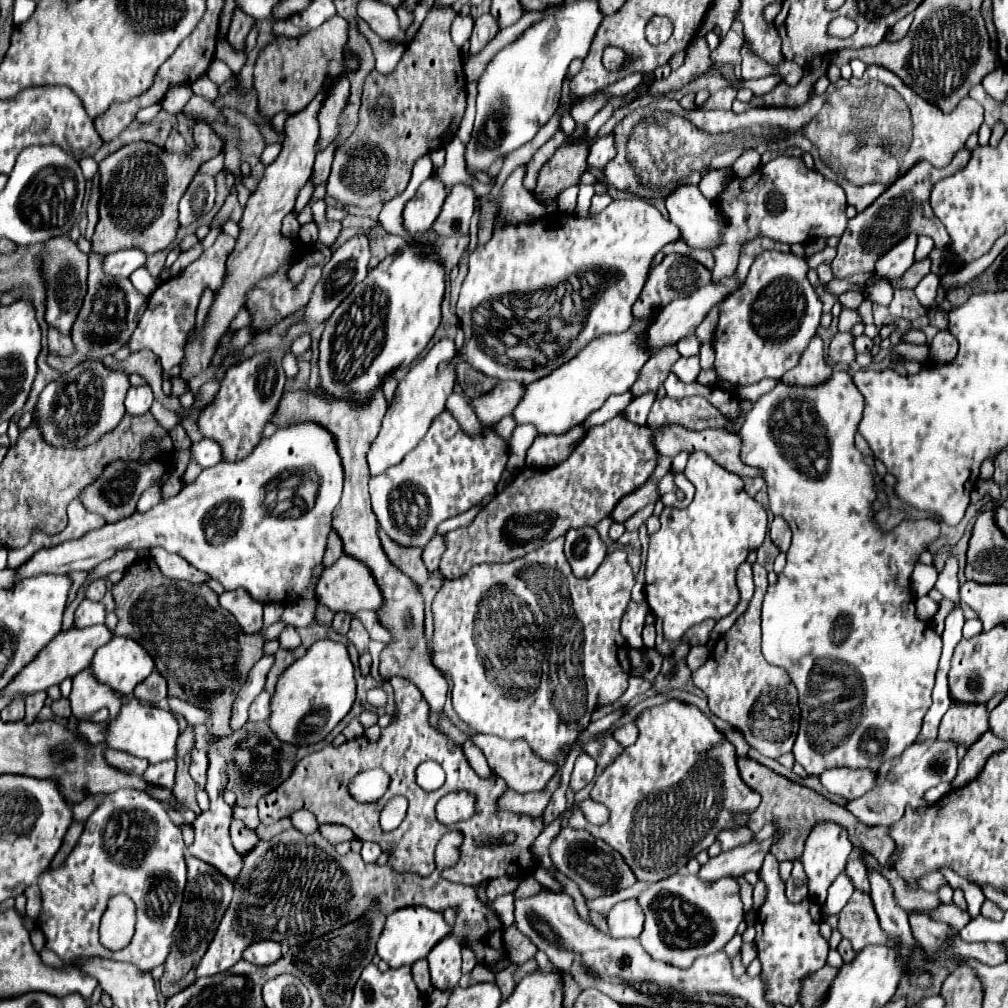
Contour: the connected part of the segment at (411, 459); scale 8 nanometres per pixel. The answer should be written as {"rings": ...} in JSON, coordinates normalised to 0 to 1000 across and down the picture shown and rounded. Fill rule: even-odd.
{"rings":[[[441,407],[434,417],[428,421],[426,429],[420,433],[420,437],[394,460],[384,464],[382,468],[370,472],[366,476],[366,490],[368,490],[368,504],[374,512],[374,518],[378,524],[382,524],[384,532],[390,532],[396,540],[402,542],[414,542],[420,544],[426,534],[430,534],[434,520],[439,516],[453,512],[457,508],[463,508],[471,500],[477,498],[479,492],[489,490],[491,482],[501,466],[503,460],[503,440],[497,433],[491,431],[489,425],[479,423],[475,433],[465,433],[457,427],[453,417]],[[402,478],[410,478],[418,486],[418,490],[424,494],[424,514],[416,518],[416,522],[410,528],[402,528],[390,520],[388,514],[388,490],[390,486],[398,484]]]}

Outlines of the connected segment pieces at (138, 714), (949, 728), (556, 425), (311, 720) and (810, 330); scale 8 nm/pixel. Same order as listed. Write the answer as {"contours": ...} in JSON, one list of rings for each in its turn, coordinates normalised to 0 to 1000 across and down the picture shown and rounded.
{"contours":[[[[130,692],[120,700],[120,706],[116,708],[116,712],[108,714],[104,738],[106,738],[106,742],[120,744],[120,746],[132,748],[136,752],[144,752],[148,758],[156,758],[156,756],[174,752],[174,734],[176,732],[178,732],[178,722],[176,722],[174,710],[168,704],[156,702],[152,698],[144,698],[136,692]]],[[[945,698],[932,720],[932,734],[943,734],[959,744],[981,724],[977,698]]],[[[630,315],[618,331],[600,331],[586,337],[570,355],[549,367],[545,373],[523,383],[517,403],[509,413],[515,421],[531,421],[535,431],[561,431],[590,409],[606,391],[622,389],[634,373],[638,361],[646,355],[648,345],[640,341],[640,329],[648,315]]],[[[330,635],[313,637],[301,653],[291,657],[277,673],[269,692],[267,722],[275,734],[291,740],[309,740],[318,734],[344,710],[352,696],[352,671],[346,647]]],[[[757,250],[745,264],[743,274],[735,288],[731,288],[723,298],[713,304],[713,319],[707,331],[707,347],[709,347],[709,367],[711,371],[725,381],[749,381],[757,375],[773,377],[783,365],[791,361],[795,355],[795,347],[803,341],[805,333],[813,325],[814,306],[811,306],[811,292],[801,278],[801,256],[777,252],[777,250]]]]}

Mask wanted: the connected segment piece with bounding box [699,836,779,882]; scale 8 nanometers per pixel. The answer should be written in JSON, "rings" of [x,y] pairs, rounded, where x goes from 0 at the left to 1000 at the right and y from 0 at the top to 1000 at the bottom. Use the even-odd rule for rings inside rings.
{"rings":[[[773,829],[761,831],[757,835],[747,833],[743,837],[727,841],[723,845],[715,845],[713,849],[703,851],[703,855],[699,859],[695,859],[693,871],[701,873],[701,875],[707,875],[707,873],[713,873],[713,871],[719,871],[719,869],[731,871],[731,869],[735,869],[735,867],[739,867],[743,863],[753,865],[759,849],[763,847],[765,839],[771,833],[773,833]]]}

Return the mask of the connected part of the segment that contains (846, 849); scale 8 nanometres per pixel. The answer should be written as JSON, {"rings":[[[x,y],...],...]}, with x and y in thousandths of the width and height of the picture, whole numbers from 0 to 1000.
{"rings":[[[811,817],[807,825],[803,827],[803,833],[799,835],[799,845],[797,845],[797,861],[801,867],[801,879],[803,879],[803,891],[811,897],[816,897],[820,891],[822,879],[828,875],[828,871],[838,863],[840,853],[846,845],[846,837],[840,831],[840,825],[836,821],[830,821],[830,817]]]}

